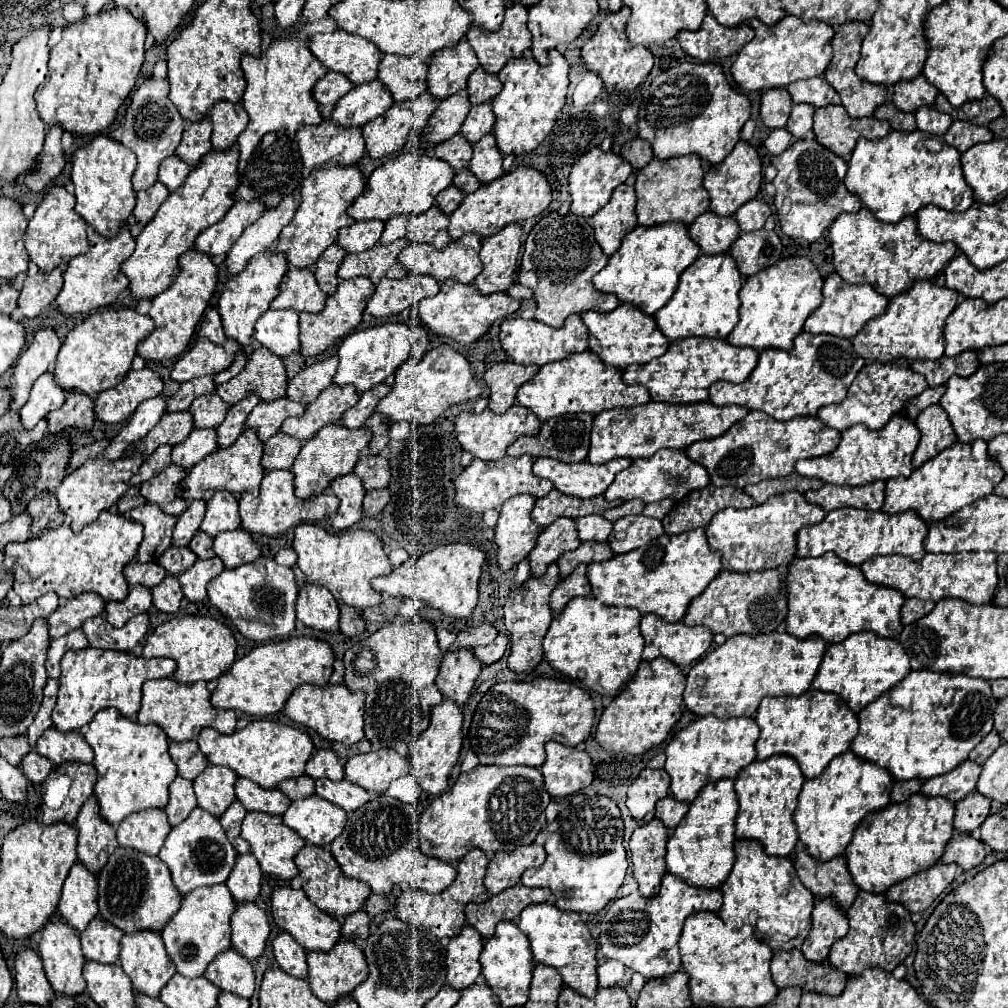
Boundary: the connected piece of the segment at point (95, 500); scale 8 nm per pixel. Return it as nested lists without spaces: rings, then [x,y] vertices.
[[[136,454],[134,458],[120,458],[116,462],[110,462],[106,458],[96,458],[96,460],[84,462],[80,468],[76,468],[72,474],[68,474],[62,480],[62,484],[58,486],[56,496],[58,496],[60,508],[70,518],[72,530],[80,532],[84,526],[94,522],[102,510],[112,508],[128,492],[130,478],[136,474],[136,470],[140,468],[142,462],[144,462],[144,458],[140,454]]]

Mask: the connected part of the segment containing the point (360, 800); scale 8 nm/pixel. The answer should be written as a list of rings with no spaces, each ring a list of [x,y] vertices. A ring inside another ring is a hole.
[[[318,778],[316,780],[316,794],[334,802],[336,806],[340,806],[346,812],[356,810],[370,800],[370,796],[364,788],[356,786],[354,782],[350,782],[346,778],[342,778],[338,782],[332,782],[328,778]]]

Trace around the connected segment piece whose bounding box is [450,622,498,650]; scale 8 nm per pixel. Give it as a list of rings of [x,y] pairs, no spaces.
[[[478,624],[478,626],[472,626],[472,628],[466,628],[466,630],[460,630],[458,636],[456,636],[456,642],[450,646],[450,650],[456,650],[456,648],[462,648],[462,646],[468,646],[468,648],[476,648],[476,646],[484,646],[484,644],[490,644],[494,642],[494,638],[498,636],[498,630],[496,626],[492,624]]]

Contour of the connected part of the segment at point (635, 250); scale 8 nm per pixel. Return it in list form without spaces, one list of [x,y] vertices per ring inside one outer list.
[[[670,222],[664,226],[636,226],[622,240],[616,254],[610,256],[606,268],[594,276],[594,286],[600,292],[616,294],[620,302],[632,302],[646,314],[656,314],[676,292],[682,270],[700,256],[700,248],[692,242],[688,226]]]

